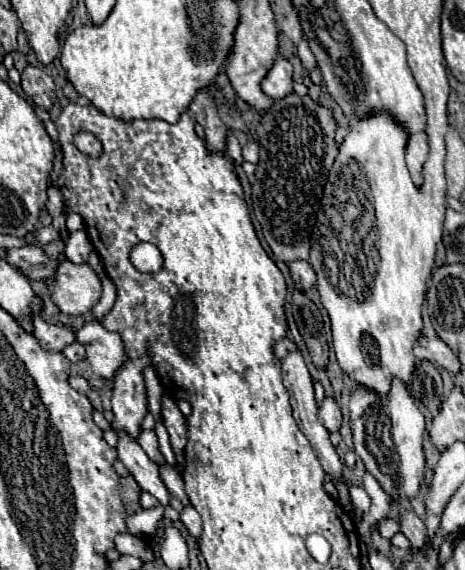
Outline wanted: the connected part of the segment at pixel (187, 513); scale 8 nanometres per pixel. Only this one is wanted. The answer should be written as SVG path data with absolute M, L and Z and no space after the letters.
M192 506L184 508L180 520L182 520L182 524L186 526L186 530L188 530L188 534L192 538L200 538L200 534L202 534L202 518L200 518L200 514Z

